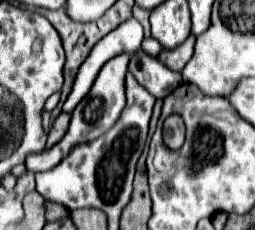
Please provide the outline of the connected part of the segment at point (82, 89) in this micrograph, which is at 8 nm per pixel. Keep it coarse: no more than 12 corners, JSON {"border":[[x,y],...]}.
{"border":[[125,20],[95,44],[79,68],[63,104],[71,114],[87,96],[97,72],[113,56],[133,56],[143,40],[143,26]]}

